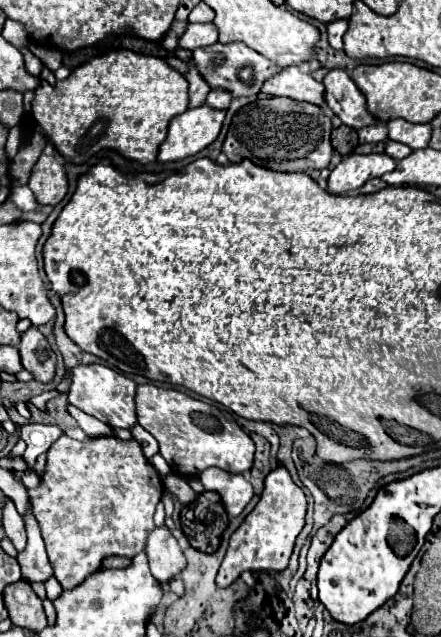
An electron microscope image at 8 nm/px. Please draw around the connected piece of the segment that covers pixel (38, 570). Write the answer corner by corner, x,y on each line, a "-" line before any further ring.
28,511
28,515
24,517
24,523
26,523
26,531
28,531
28,545
22,553
18,553
18,563
22,567
22,579
28,583
34,583
34,581
44,583
54,575
54,571
48,561
44,541
40,535
40,527
38,527
32,511

